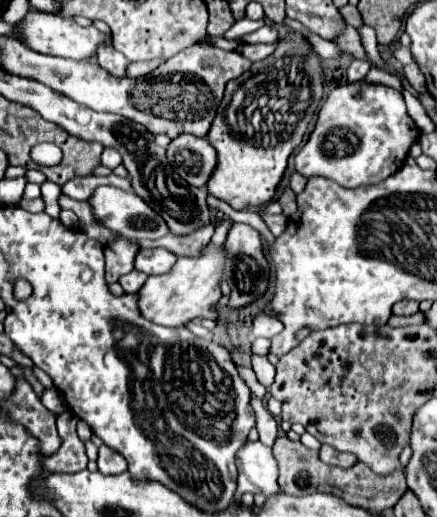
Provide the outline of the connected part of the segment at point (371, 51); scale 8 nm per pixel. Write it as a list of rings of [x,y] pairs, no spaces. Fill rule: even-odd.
[[[362,25],[358,28],[361,37],[361,43],[365,49],[367,58],[374,64],[385,65],[386,61],[381,57],[375,30],[367,25]]]

